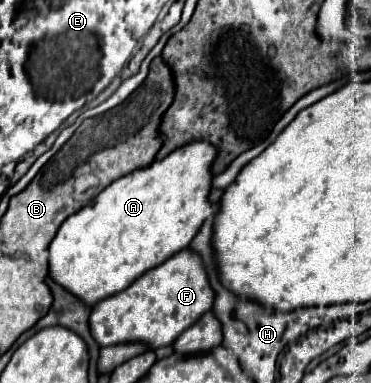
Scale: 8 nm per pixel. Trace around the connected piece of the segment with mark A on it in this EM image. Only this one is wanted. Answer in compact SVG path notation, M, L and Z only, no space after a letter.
M195 141L183 149L175 149L161 161L153 161L145 169L137 169L137 173L129 173L113 181L89 205L73 213L61 225L49 247L51 277L87 305L95 305L97 301L127 289L145 271L161 265L167 261L167 257L173 257L177 251L189 247L191 239L207 219L209 191L213 181L211 165L215 157L217 147L209 145L209 141Z

